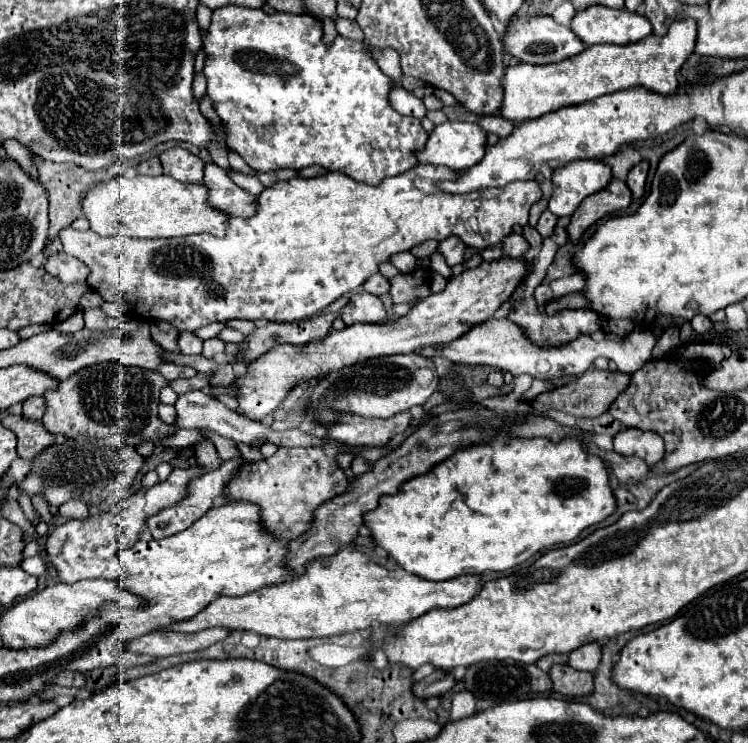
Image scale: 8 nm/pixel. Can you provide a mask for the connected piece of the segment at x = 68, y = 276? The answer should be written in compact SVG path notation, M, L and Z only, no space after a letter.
M67 253L51 255L45 263L45 271L59 279L63 285L77 285L77 283L87 283L89 271L83 263L79 263L75 257Z

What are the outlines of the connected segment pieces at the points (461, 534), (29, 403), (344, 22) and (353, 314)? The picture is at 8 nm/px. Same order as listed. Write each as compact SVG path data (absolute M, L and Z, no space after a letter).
M507 433L495 435L489 443L477 443L463 447L451 455L451 459L445 459L443 463L435 465L427 475L415 477L399 487L395 495L385 495L379 499L379 507L365 515L365 525L371 529L371 535L379 547L383 547L405 571L411 571L423 579L429 581L447 581L455 579L459 575L479 575L483 571L507 571L515 565L525 563L529 557L533 557L539 551L551 549L555 545L569 545L573 543L581 531L589 525L597 525L605 521L609 515L613 515L617 509L617 499L613 495L611 483L609 483L609 469L605 461L599 455L591 455L587 449L583 449L583 441L577 437L563 437L559 443L551 443L551 439L535 437L535 439L517 439Z
M35 397L35 399L27 399L23 403L23 415L29 419L41 419L45 415L45 399L43 397Z
M337 17L335 25L337 25L337 33L339 33L339 35L343 35L343 37L357 39L357 41L363 41L363 39L365 39L365 33L359 29L359 25L357 25L357 21L355 21L355 19Z
M363 291L363 293L351 297L351 303L341 311L341 319L345 321L347 327L357 323L357 321L383 323L387 319L387 311L385 311L379 297Z

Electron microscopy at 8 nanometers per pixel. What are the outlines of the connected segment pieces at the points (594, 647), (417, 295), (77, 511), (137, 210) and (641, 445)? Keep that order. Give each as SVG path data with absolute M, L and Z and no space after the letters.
M587 643L575 651L571 651L569 655L569 665L579 669L579 671L595 671L601 663L601 655L603 655L603 649L599 643Z
M417 269L413 273L399 273L391 279L391 297L395 303L409 303L427 297L429 291L429 273L423 269Z
M69 499L59 507L59 513L67 519L85 519L89 515L89 507L81 499Z
M121 175L117 179L99 183L85 195L83 211L97 235L125 235L133 239L169 239L195 233L223 237L231 219L231 215L209 205L209 189L203 183L181 183L169 175L137 175L133 179Z
M625 429L615 435L615 453L629 457L641 457L649 465L657 465L665 457L665 443L655 431Z

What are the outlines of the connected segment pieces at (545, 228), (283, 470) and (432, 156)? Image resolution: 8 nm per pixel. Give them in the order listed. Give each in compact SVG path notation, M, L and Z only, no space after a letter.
M545 209L539 223L537 223L537 231L541 233L541 237L549 237L549 235L553 235L555 227L557 227L557 217L551 215L549 209Z
M279 447L269 459L243 463L243 471L239 471L239 475L227 485L227 491L223 493L233 501L253 501L261 505L263 525L267 525L275 537L291 541L307 533L311 529L315 509L327 499L333 499L345 491L347 485L349 479L345 471L337 465L335 457L329 457L323 453L323 449Z
M447 121L429 135L427 147L417 155L419 163L445 165L457 171L473 167L485 157L487 131L477 123Z

